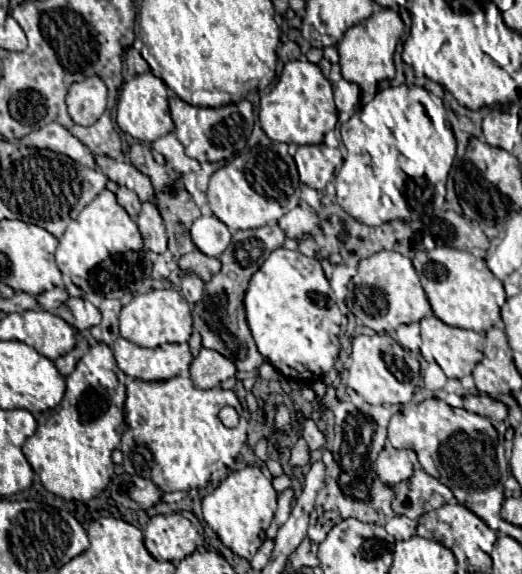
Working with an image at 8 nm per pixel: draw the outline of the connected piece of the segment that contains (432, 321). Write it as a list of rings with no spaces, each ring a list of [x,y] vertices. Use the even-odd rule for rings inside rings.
[[[436,316],[420,320],[420,334],[425,349],[432,352],[438,366],[448,378],[472,374],[474,366],[484,358],[484,338],[472,330],[452,328]]]

